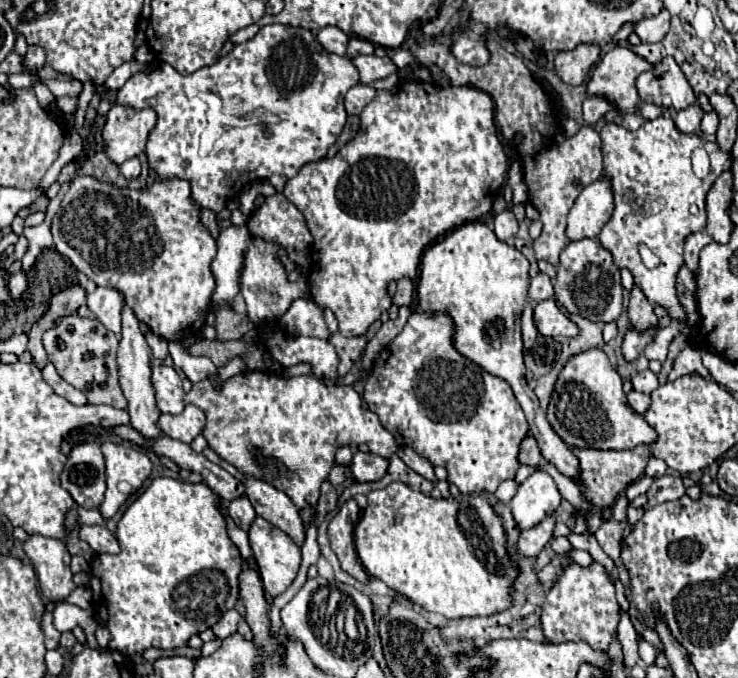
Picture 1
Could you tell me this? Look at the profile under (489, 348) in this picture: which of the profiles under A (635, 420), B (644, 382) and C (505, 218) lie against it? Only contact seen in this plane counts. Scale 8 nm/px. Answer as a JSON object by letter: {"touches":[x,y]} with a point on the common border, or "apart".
{"A":{"touches":[556,433]},"B":"apart","C":{"touches":[498,237]}}

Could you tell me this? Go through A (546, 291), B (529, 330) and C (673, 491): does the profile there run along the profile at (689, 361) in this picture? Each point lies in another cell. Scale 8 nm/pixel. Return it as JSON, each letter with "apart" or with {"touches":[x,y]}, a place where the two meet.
{"A":"apart","B":"apart","C":"apart"}

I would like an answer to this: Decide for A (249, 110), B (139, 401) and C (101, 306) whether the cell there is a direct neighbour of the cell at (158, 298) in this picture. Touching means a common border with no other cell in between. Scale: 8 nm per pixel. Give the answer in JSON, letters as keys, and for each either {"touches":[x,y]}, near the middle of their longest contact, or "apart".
{"A":{"touches":[189,188]},"B":{"touches":[133,311]},"C":{"touches":[114,288]}}

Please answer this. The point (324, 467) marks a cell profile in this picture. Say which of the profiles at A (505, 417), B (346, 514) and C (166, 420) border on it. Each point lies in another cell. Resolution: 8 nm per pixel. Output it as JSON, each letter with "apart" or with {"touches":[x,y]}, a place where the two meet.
{"A":{"touches":[383,426]},"B":"apart","C":{"touches":[203,413]}}

